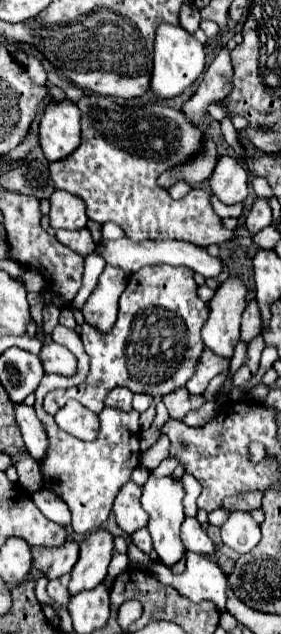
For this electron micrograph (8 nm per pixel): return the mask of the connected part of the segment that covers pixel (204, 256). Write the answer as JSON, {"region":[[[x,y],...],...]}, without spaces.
{"region":[[[118,239],[118,241],[102,241],[98,245],[98,251],[106,259],[106,263],[122,267],[128,275],[136,273],[144,265],[160,265],[160,263],[168,263],[174,267],[178,267],[178,265],[190,267],[192,271],[204,275],[206,279],[218,277],[222,273],[222,261],[218,257],[212,257],[212,255],[208,255],[206,249],[200,249],[186,241],[138,241],[138,243],[134,243],[130,239]]]}

